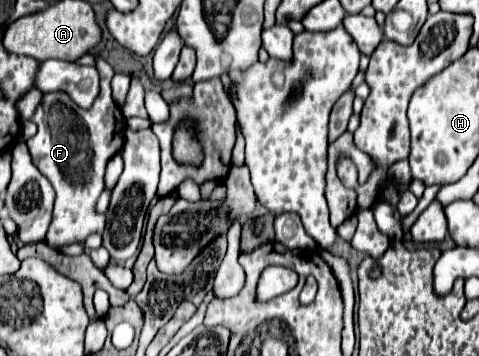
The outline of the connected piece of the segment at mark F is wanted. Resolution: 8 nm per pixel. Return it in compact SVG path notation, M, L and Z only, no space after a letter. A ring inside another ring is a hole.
M95 55L95 67L99 71L99 95L91 109L81 109L67 93L43 95L31 121L37 125L35 137L27 139L29 153L35 167L51 181L57 191L53 221L47 231L47 243L61 247L69 243L83 243L87 235L101 233L105 215L95 213L95 203L103 191L103 175L107 161L123 147L125 121L121 109L111 97L111 77L115 75L111 65Z

